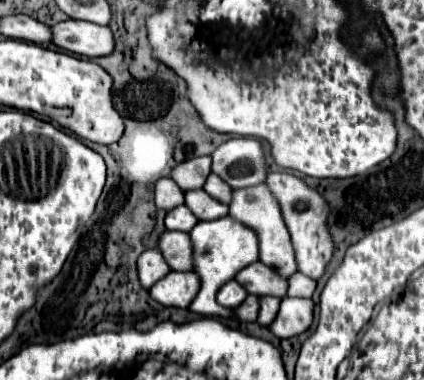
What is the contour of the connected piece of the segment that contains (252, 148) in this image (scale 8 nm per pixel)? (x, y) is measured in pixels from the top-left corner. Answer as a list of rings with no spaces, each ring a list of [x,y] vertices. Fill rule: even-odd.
[[[235,137],[213,151],[211,171],[231,189],[251,187],[265,181],[265,159],[257,139]]]

